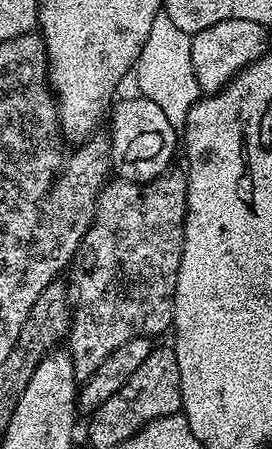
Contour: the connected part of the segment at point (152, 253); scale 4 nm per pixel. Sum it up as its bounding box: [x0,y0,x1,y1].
[68,170,187,382]

